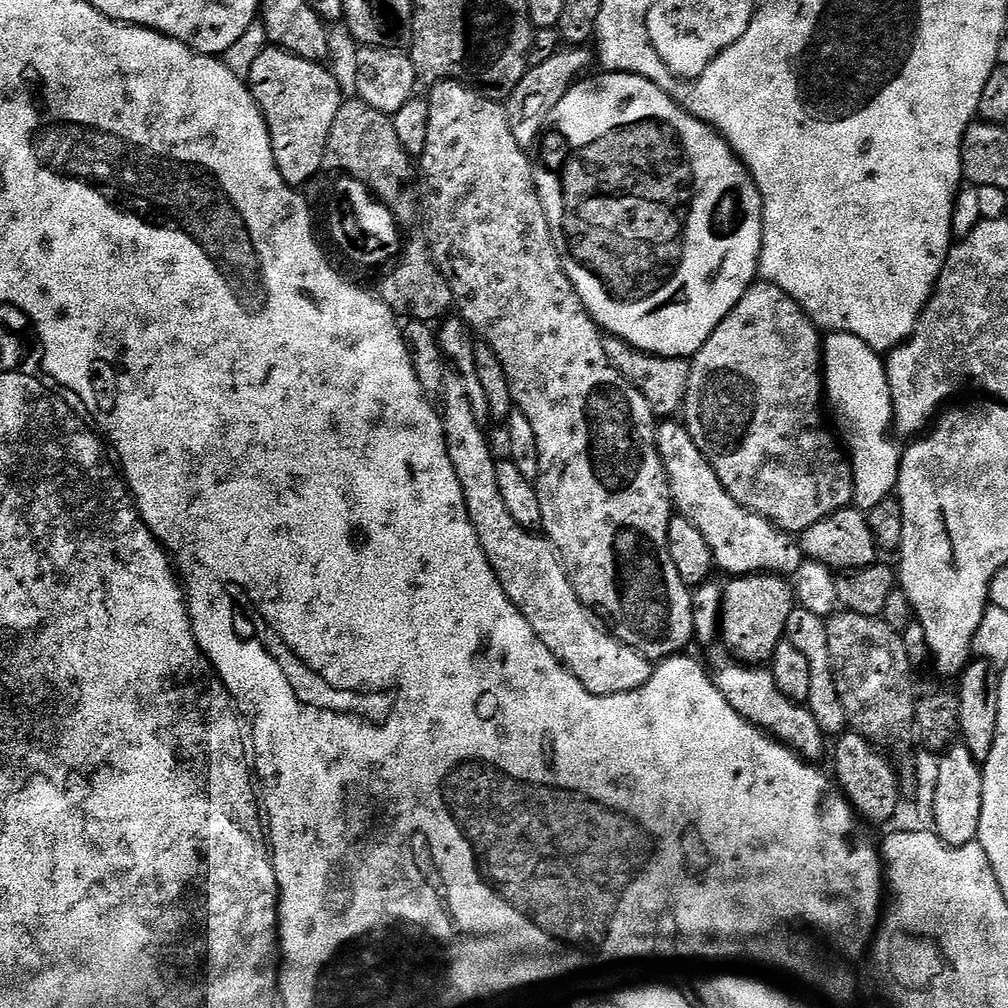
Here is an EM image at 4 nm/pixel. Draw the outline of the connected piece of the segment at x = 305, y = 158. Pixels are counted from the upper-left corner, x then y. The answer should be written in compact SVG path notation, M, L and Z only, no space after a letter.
M269 46L262 50L262 54L258 54L258 59L254 61L254 66L246 78L248 89L251 90L252 97L260 107L260 113L268 123L274 162L284 181L293 186L302 186L310 178L321 175L320 167L325 167L328 155L330 126L334 126L334 118L338 115L342 103L340 84L324 67L323 63L298 58L287 52L285 48Z

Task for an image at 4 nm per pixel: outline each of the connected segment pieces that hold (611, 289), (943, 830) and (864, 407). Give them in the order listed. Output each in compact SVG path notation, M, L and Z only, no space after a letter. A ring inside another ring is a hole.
M604 72L599 75L593 80L584 78L573 84L562 102L548 111L544 128L540 131L539 141L534 148L532 173L540 201L546 210L546 222L550 222L552 241L556 243L564 272L570 278L578 298L582 298L592 319L607 335L621 336L627 344L633 344L656 356L691 358L757 279L764 233L762 194L748 173L748 168L736 156L736 151L725 142L724 137L697 116L688 115L670 94L666 94L654 82L629 72ZM724 188L728 188L728 192L736 188L736 196L728 196L728 220L736 220L736 236L732 236L732 232L728 232L728 236L708 236L708 232L700 232L700 220L720 220L720 212L716 212L716 208L724 204L724 196L716 196L716 192L724 192Z
M960 742L954 745L945 756L941 755L939 761L938 786L934 790L930 807L935 831L939 832L948 844L971 843L979 837L982 822L984 770L981 761L971 749ZM934 819L936 819L936 824Z
M827 333L822 347L826 404L836 415L839 435L850 457L855 507L867 514L871 508L878 506L878 502L889 499L895 493L900 480L902 448L896 445L897 437L894 435L894 402L888 369L881 353L866 346L862 338L854 338L854 334Z

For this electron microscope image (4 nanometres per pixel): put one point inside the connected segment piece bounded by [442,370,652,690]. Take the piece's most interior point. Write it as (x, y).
(526, 563)

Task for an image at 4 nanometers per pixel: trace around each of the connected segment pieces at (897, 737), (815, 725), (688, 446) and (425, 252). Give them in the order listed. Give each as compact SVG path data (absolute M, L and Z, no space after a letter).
M836 610L827 617L828 641L832 669L836 675L838 694L846 710L849 721L865 736L877 745L893 744L904 748L912 736L916 723L916 704L918 692L912 689L912 672L914 666L906 654L904 637L895 628L891 628L880 616L867 616L849 610Z
M748 662L735 663L724 664L717 672L714 672L718 691L739 712L744 713L747 719L760 725L769 733L783 738L789 745L795 746L805 753L818 751L824 744L826 733L820 727L820 723L816 720L812 711L808 709L807 703L792 700L784 694L778 688L778 682L774 680L774 674L767 667L753 666Z
M665 419L657 427L656 441L668 475L675 511L690 518L690 522L702 530L706 542L710 542L712 559L717 569L732 572L728 574L733 577L758 574L763 570L780 574L795 574L799 570L800 564L806 559L799 539L765 516L739 504L726 490L726 486L722 486L714 466L710 466L702 450L698 450L694 438L679 419Z
M420 230L409 240L407 237L402 248L402 255L395 261L395 264L396 268L389 267L387 269L389 272L381 278L378 295L384 301L384 305L391 312L395 312L397 317L436 322L447 317L451 313L448 311L453 311L454 301L450 282L436 265L436 259L432 257L432 247L428 245L427 231Z

